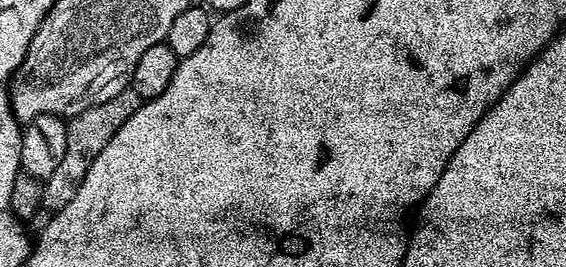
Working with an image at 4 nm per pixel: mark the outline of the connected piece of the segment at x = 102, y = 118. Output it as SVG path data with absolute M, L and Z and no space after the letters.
M131 89L119 91L114 93L114 97L110 97L110 101L102 101L102 105L90 105L90 109L67 120L66 153L62 153L62 161L55 167L54 173L43 180L42 207L45 212L48 210L48 213L55 213L70 205L76 186L80 184L82 177L86 177L94 157L98 157L98 153L102 153L106 145L110 145L110 137L114 137L114 133L118 133L118 129L122 129L122 125L126 125L126 121L130 121L134 113L138 113L141 102L138 93Z

